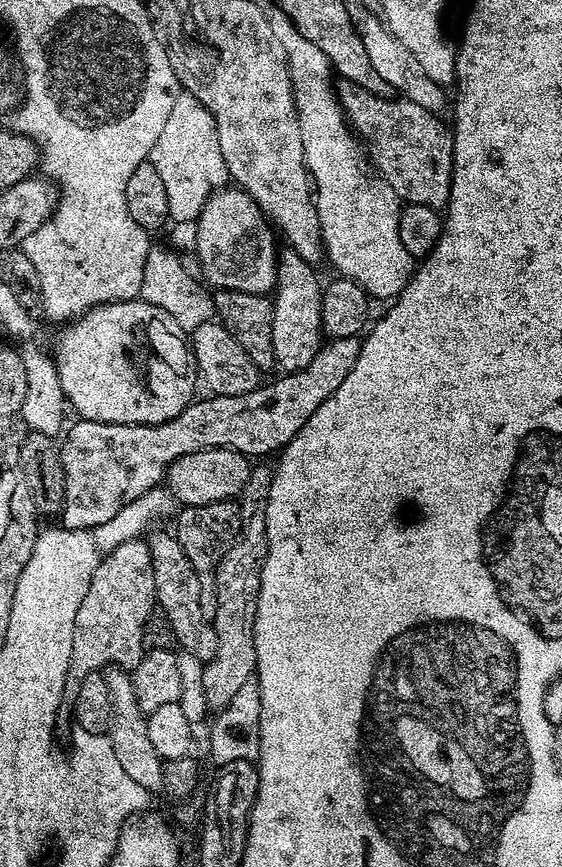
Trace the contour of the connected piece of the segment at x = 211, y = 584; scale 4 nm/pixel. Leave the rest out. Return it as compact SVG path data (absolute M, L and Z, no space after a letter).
M223 500L222 502L210 502L206 506L181 507L175 513L176 528L174 535L186 550L186 558L194 566L200 583L198 594L198 606L202 606L202 615L212 621L216 613L216 567L226 554L226 550L235 542L240 533L240 506L239 503Z

